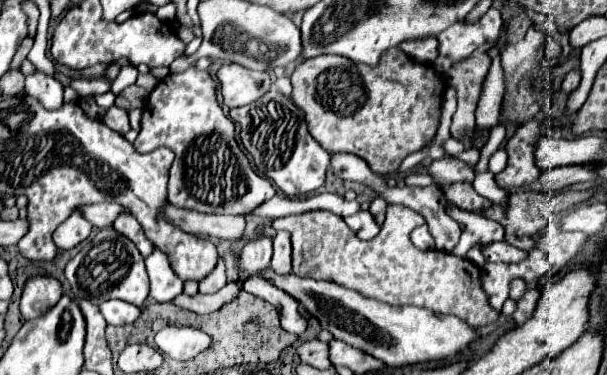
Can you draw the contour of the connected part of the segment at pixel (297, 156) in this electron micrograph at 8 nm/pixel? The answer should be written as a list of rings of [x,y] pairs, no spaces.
[[[271,88],[255,102],[233,108],[229,112],[233,122],[241,124],[241,142],[253,156],[253,162],[261,174],[271,178],[279,190],[287,196],[307,194],[317,190],[325,182],[325,172],[331,164],[331,152],[327,152],[307,130],[303,110],[285,94]]]

